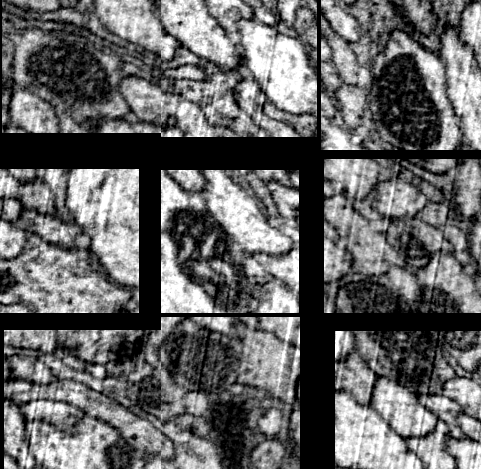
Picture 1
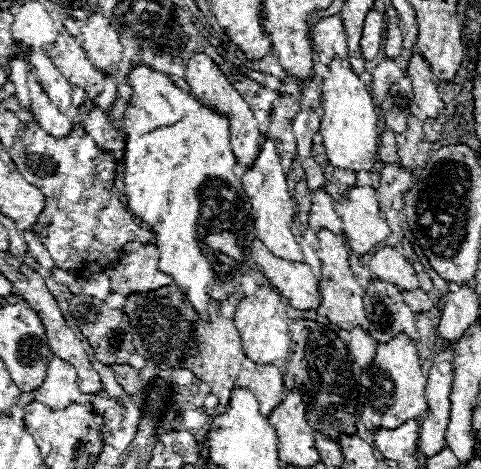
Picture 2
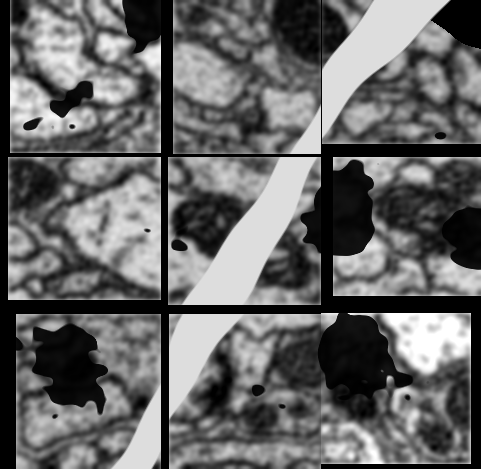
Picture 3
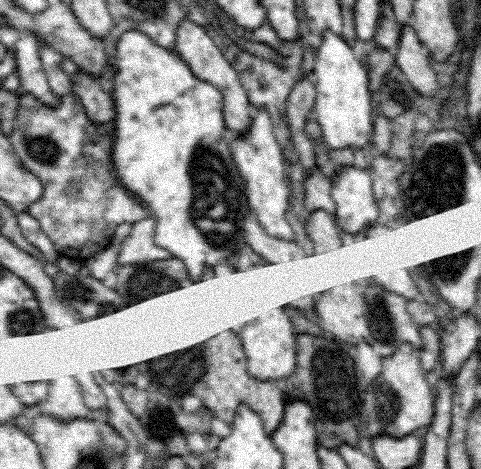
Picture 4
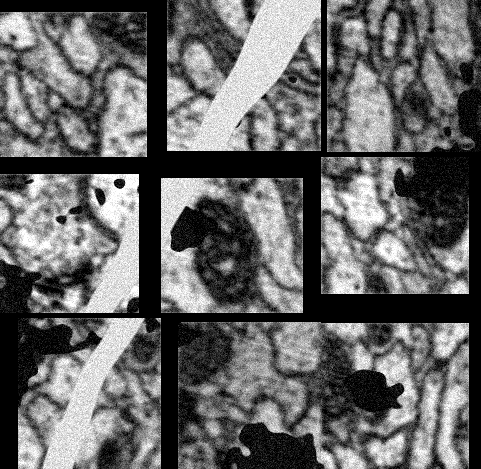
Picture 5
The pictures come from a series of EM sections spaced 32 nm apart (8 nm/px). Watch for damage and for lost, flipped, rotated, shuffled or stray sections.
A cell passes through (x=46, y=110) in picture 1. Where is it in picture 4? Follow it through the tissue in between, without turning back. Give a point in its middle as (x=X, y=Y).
(x=90, y=5)

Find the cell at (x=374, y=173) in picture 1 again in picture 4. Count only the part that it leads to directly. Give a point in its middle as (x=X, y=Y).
(x=353, y=191)

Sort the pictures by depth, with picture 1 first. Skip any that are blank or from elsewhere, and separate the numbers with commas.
1, 3, 2, 5, 4

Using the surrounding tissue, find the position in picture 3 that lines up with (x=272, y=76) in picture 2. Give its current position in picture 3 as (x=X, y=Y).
(x=116, y=117)

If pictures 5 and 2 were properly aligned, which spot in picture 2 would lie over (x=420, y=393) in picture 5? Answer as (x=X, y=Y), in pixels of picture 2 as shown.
(x=428, y=381)

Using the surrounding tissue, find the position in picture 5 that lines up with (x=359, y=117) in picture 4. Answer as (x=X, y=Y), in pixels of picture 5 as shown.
(x=383, y=133)

